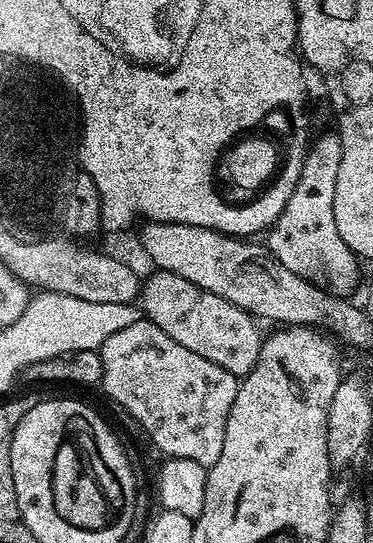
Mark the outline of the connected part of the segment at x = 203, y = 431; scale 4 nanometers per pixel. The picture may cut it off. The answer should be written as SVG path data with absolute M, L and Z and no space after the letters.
M145 318L112 334L100 351L104 362L101 391L106 391L150 435L151 442L163 452L163 457L188 458L207 466L220 458L228 410L232 410L232 402L236 402L239 377L224 370L224 366L216 366L216 362L208 362L208 358L200 358L200 354L192 354L192 350L180 346L176 338L168 338L160 326Z

